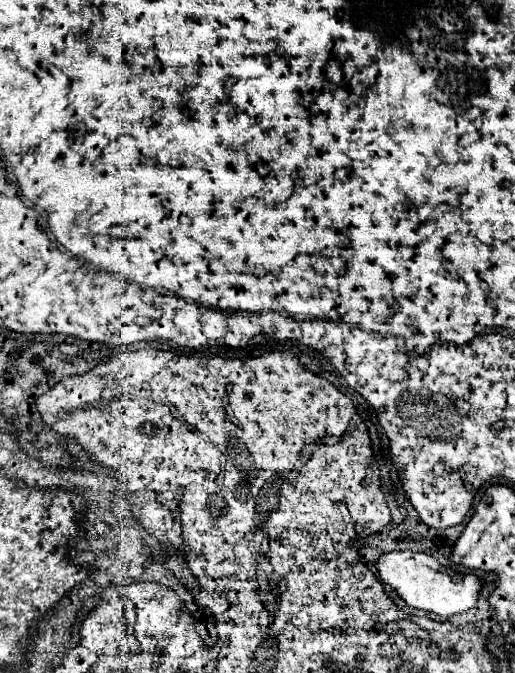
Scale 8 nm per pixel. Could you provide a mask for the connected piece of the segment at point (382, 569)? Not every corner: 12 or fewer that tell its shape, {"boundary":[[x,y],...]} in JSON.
{"boundary":[[390,551],[374,567],[412,609],[452,617],[482,583],[432,555]]}

